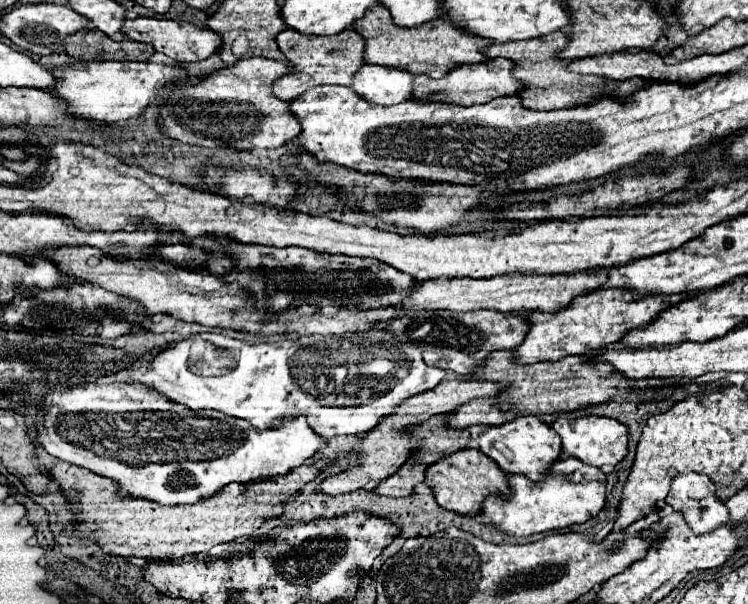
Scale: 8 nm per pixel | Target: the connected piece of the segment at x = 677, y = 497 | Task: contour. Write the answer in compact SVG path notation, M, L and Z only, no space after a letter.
M678 474L672 480L666 504L672 506L672 510L682 512L690 530L696 534L706 534L708 530L716 530L730 522L728 508L714 496L710 478L702 474Z

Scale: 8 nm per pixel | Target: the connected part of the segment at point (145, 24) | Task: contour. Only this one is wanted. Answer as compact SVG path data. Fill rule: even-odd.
M136 18L136 20L126 20L122 26L122 32L136 42L146 42L152 44L156 52L166 54L174 62L196 62L196 60L206 60L210 54L216 54L220 48L220 36L212 30L198 28L190 22L178 22L178 20L158 20L158 18Z

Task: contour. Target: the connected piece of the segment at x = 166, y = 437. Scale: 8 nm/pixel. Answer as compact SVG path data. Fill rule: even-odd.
M32 382L22 390L2 390L2 394L10 398L18 394L18 402L22 404L36 402L38 444L58 460L76 464L104 478L112 478L118 484L116 494L120 498L146 498L170 506L194 504L214 496L218 490L232 482L250 484L258 480L270 480L274 476L284 476L290 470L302 466L326 446L326 440L310 430L306 418L294 418L290 422L282 422L282 426L258 430L250 426L250 422L238 418L194 416L186 406L164 400L154 390L144 390L134 384L46 386L44 382Z

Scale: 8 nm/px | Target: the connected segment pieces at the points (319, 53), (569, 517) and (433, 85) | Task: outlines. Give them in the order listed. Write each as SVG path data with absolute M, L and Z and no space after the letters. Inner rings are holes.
M284 30L276 38L280 52L286 56L292 72L278 78L272 86L272 94L280 100L294 100L298 94L308 88L322 84L340 84L350 86L354 72L364 64L364 38L356 30L344 30L342 34L334 34L334 38L314 38L298 34L296 30Z
M576 458L556 462L548 472L548 478L542 482L532 482L520 474L510 476L508 482L512 488L510 498L506 500L504 496L490 496L484 502L482 518L510 538L528 538L542 532L584 524L606 504L606 474L600 468L582 464Z
M496 58L496 60L486 60L482 64L456 66L454 70L450 70L450 74L446 74L446 78L440 78L440 80L432 80L430 76L420 74L414 80L412 98L420 102L448 102L448 104L458 104L458 106L484 104L484 102L490 102L492 98L512 96L518 92L518 82L512 76L512 72L514 72L514 64L510 60Z

